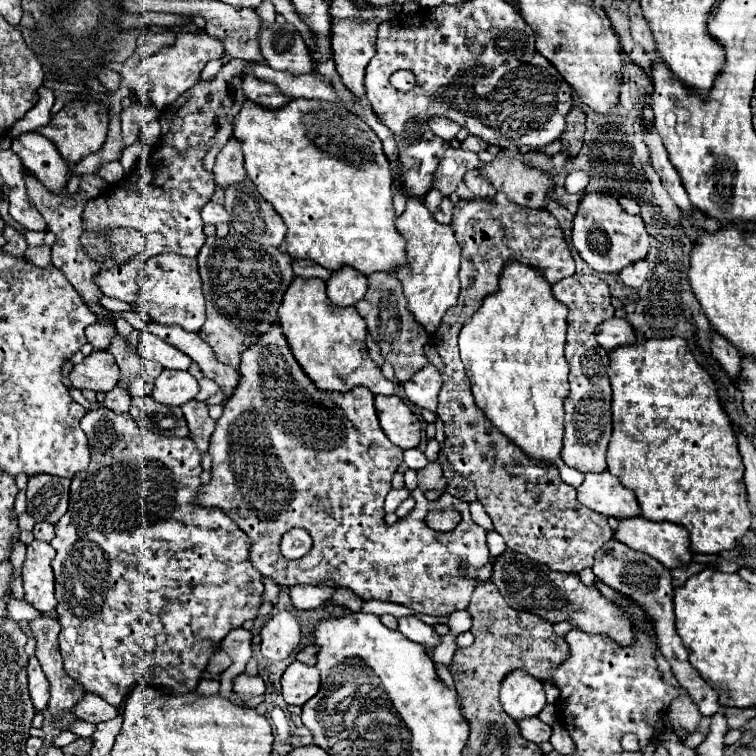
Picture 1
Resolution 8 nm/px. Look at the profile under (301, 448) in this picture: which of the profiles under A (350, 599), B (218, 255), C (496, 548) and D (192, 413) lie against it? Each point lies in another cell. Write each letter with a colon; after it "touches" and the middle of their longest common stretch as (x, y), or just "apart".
A: touches (351, 591)
B: touches (255, 342)
C: touches (487, 547)
D: touches (211, 436)

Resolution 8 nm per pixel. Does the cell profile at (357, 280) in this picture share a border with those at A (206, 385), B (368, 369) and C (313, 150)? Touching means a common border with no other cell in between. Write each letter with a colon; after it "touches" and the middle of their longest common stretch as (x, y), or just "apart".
A: apart
B: touches (330, 299)
C: touches (350, 266)

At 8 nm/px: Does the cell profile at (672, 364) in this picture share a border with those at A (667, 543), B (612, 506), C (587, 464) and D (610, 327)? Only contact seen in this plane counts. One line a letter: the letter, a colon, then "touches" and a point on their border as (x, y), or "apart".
A: touches (673, 523)
B: touches (626, 487)
C: touches (610, 409)
D: touches (622, 345)

